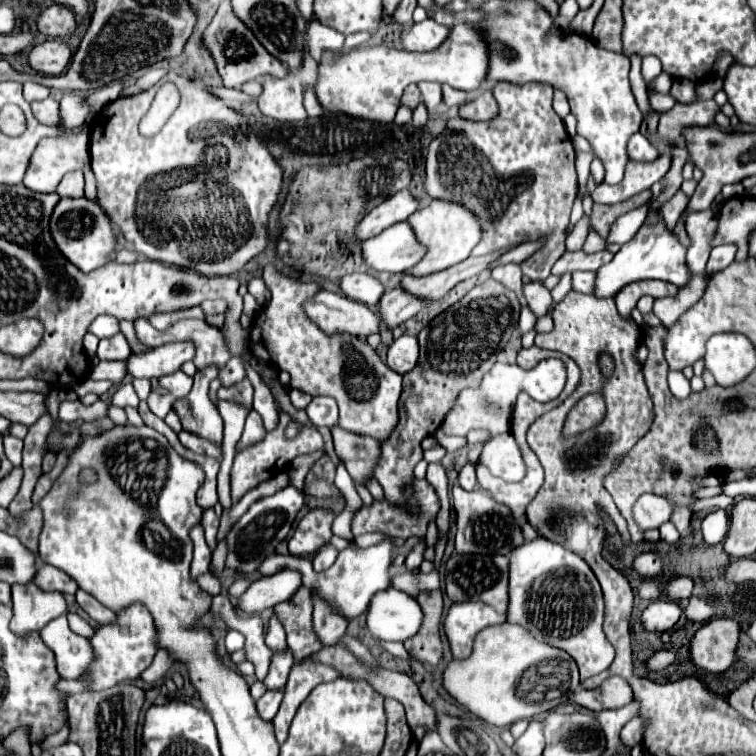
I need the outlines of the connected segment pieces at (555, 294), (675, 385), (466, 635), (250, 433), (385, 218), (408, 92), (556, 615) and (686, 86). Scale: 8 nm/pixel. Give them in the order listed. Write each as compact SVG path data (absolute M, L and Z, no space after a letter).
M563 275L563 279L561 279L561 283L555 287L555 289L551 289L551 297L553 297L553 303L551 303L551 307L549 307L549 313L555 309L555 305L567 295L571 291L571 275Z
M669 371L669 389L679 399L689 397L691 387L689 387L689 379L683 375L683 371Z
M453 603L443 625L453 659L467 659L473 651L475 635L485 627L499 625L501 621L505 621L505 615L485 603Z
M249 411L247 413L247 419L245 419L245 429L243 429L243 435L237 443L237 451L245 449L245 447L251 447L255 445L257 441L261 441L265 437L265 427L263 427L263 421L261 421L261 415L257 411Z
M403 189L397 195L393 195L391 199L387 199L385 203L377 205L373 211L369 211L363 217L363 221L359 221L359 225L355 229L355 237L357 237L357 241L365 241L369 237L375 237L383 229L387 229L389 225L395 225L399 221L407 221L407 217L411 213L415 213L417 209L419 209L419 203L411 197L409 189Z
M409 85L401 97L401 107L409 107L411 111L421 103L421 93L417 89L417 85Z
M537 537L529 543L519 545L509 553L509 609L507 609L507 621L523 625L537 637L539 641L545 641L549 645L555 645L557 649L567 651L575 663L579 665L581 679L587 679L591 675L601 673L607 669L615 657L615 651L611 643L607 641L601 625L603 625L603 593L599 587L597 577L589 569L589 565L575 553L563 549L561 545L547 541L543 537Z
M675 79L673 87L671 87L671 95L679 103L695 103L697 101L695 85L687 79Z

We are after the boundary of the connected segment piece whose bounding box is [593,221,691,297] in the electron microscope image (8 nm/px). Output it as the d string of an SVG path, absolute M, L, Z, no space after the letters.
M663 221L655 227L645 225L637 231L637 235L631 241L621 245L621 249L615 253L615 257L607 265L597 269L593 295L615 297L615 293L623 289L625 285L633 281L643 281L643 279L661 279L661 281L669 281L681 287L691 279L691 273L685 265L685 253L687 249L679 243L679 239L671 231L667 231Z

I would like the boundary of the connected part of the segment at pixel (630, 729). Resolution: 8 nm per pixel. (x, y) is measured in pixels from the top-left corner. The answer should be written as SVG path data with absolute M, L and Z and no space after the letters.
M635 717L628 721L620 732L620 739L623 744L630 748L640 745L643 741L645 724L645 720L641 717Z

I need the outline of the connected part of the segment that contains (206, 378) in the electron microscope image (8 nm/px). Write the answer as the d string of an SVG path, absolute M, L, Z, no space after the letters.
M197 369L191 393L175 403L175 411L181 417L183 429L189 429L205 439L221 443L223 421L209 399L209 383L217 377L217 373L217 369Z

